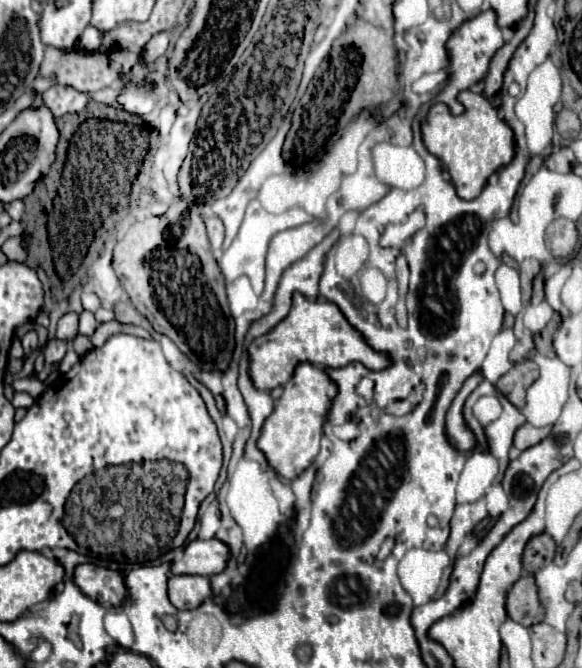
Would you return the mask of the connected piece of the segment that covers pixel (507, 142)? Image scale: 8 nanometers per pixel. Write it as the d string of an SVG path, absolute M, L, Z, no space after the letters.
M465 90L459 92L457 100L465 106L465 112L461 116L451 116L445 104L431 106L427 116L421 120L421 138L425 148L433 156L437 156L451 174L451 182L457 190L457 196L463 200L473 200L483 190L487 178L511 160L513 132L499 118L497 110L483 94Z

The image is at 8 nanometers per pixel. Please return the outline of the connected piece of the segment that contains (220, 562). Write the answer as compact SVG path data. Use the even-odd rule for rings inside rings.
M217 538L193 540L183 548L181 560L171 564L171 574L213 576L225 568L227 560L229 560L227 546Z

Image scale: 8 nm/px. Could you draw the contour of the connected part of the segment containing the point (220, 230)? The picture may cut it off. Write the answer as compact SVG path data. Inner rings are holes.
M211 216L211 218L205 220L205 226L207 226L207 234L209 234L209 240L211 240L211 248L213 248L213 252L221 250L223 234L225 234L225 226L223 226L223 222L221 222L217 216Z

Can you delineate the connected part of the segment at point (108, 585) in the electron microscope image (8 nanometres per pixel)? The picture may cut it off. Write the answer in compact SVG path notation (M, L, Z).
M79 564L75 566L73 580L79 590L99 604L111 604L113 608L125 600L123 576L109 568L97 564Z

